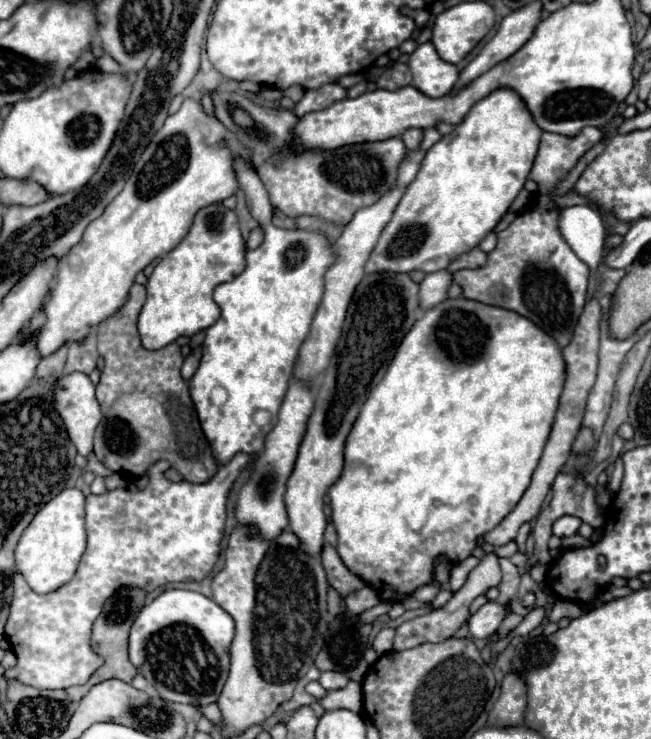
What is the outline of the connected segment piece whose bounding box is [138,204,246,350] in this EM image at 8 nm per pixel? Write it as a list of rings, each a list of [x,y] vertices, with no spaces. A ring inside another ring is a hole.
[[[212,204],[212,206],[202,208],[196,214],[186,238],[154,266],[152,276],[146,282],[148,298],[146,298],[146,304],[142,306],[140,320],[138,320],[138,332],[142,338],[142,346],[146,350],[160,350],[172,344],[180,336],[194,336],[196,332],[212,326],[220,318],[220,306],[214,302],[212,292],[218,284],[236,278],[244,270],[244,252],[246,248],[244,248],[244,240],[242,240],[236,214],[224,208],[222,204]]]

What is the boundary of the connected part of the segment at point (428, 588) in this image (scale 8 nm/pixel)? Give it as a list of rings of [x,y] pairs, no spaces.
[[[426,584],[426,586],[422,586],[422,588],[418,588],[418,590],[414,592],[414,598],[416,598],[418,602],[422,602],[422,604],[428,604],[428,602],[432,602],[432,598],[436,596],[438,590],[440,590],[440,588],[434,586],[434,584]]]

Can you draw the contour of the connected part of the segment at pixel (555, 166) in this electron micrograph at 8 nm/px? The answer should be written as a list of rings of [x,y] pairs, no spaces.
[[[584,128],[576,138],[544,132],[538,156],[530,170],[530,180],[538,184],[538,192],[534,198],[536,202],[532,204],[532,210],[524,210],[510,222],[504,232],[498,232],[498,244],[488,254],[484,266],[474,270],[460,270],[454,274],[454,282],[462,286],[464,298],[508,308],[526,316],[544,332],[548,332],[560,348],[564,348],[572,336],[576,320],[586,302],[590,282],[588,264],[582,262],[574,250],[570,250],[570,246],[560,234],[560,212],[578,204],[586,204],[592,210],[598,210],[598,206],[576,190],[558,196],[556,186],[566,178],[566,174],[576,166],[576,162],[596,144],[594,140],[598,142],[598,132],[590,128]]]

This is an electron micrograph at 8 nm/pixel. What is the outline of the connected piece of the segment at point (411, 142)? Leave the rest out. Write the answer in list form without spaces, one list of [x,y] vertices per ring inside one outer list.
[[[410,128],[410,130],[402,132],[400,138],[404,140],[406,148],[416,148],[416,144],[420,144],[420,136],[422,136],[422,130],[418,130],[418,128]]]

